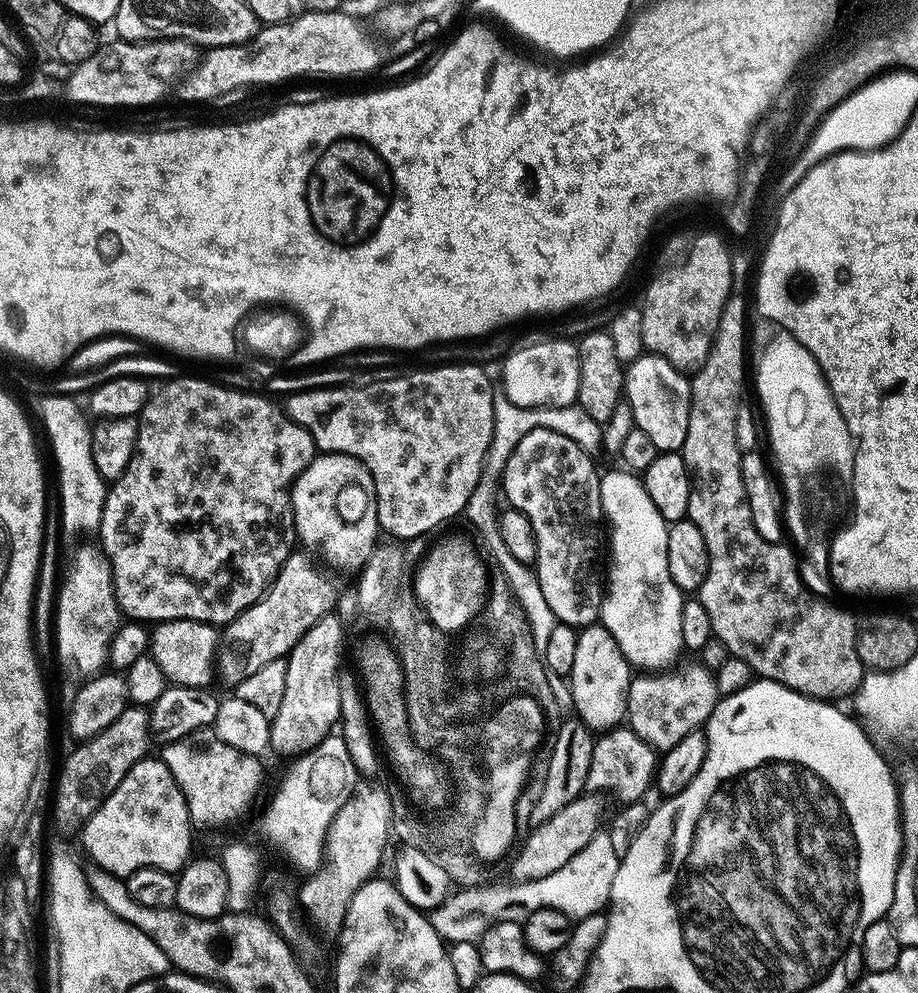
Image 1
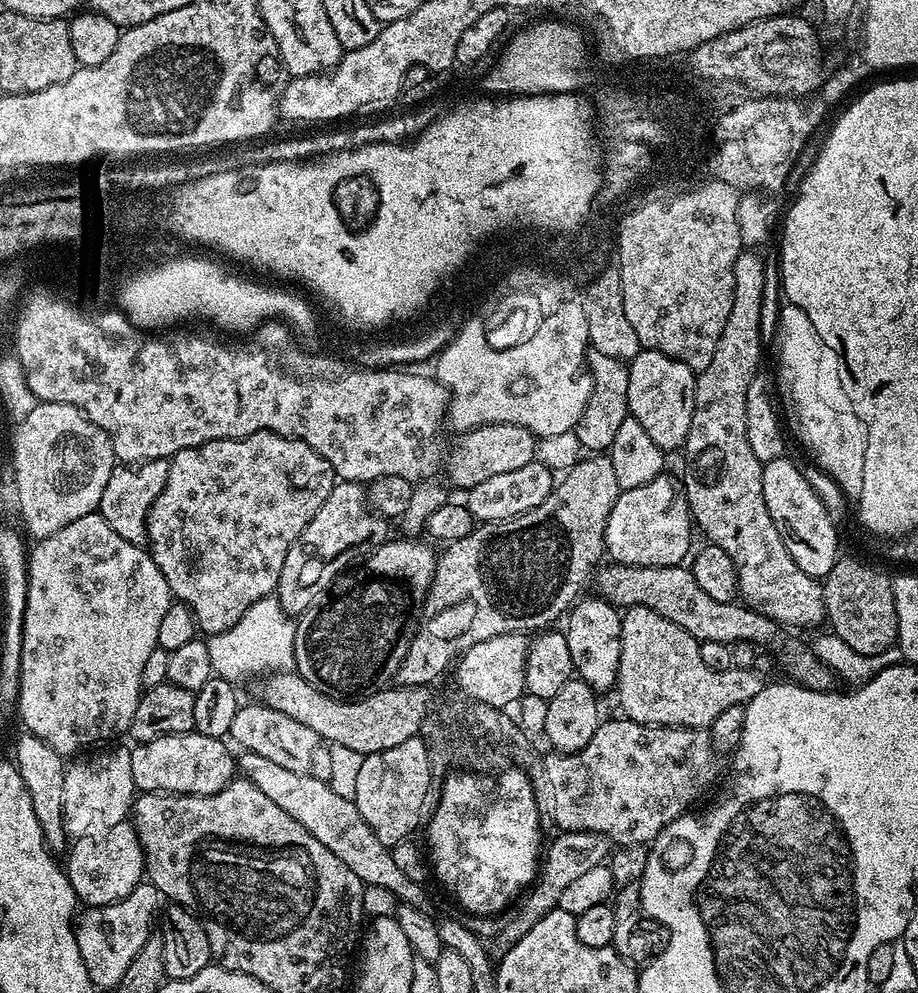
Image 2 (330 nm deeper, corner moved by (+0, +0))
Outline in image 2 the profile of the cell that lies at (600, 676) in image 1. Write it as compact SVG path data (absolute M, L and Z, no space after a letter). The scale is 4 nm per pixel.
M603 598L595 599L581 599L579 602L573 603L566 616L568 628L563 629L563 634L570 646L570 658L575 675L579 679L585 680L596 693L604 694L604 692L611 693L616 687L618 662L622 650L620 641L622 616L617 605Z

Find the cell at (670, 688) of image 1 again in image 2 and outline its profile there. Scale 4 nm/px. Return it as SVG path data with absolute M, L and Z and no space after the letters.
M641 604L623 613L620 641L622 650L614 692L620 695L623 715L639 724L708 730L722 710L749 704L754 694L764 689L761 673L751 668L710 670L702 662L700 641Z

